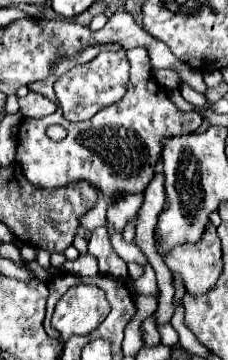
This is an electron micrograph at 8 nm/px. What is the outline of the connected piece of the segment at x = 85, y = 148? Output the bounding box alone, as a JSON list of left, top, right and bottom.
[16,48,202,198]

